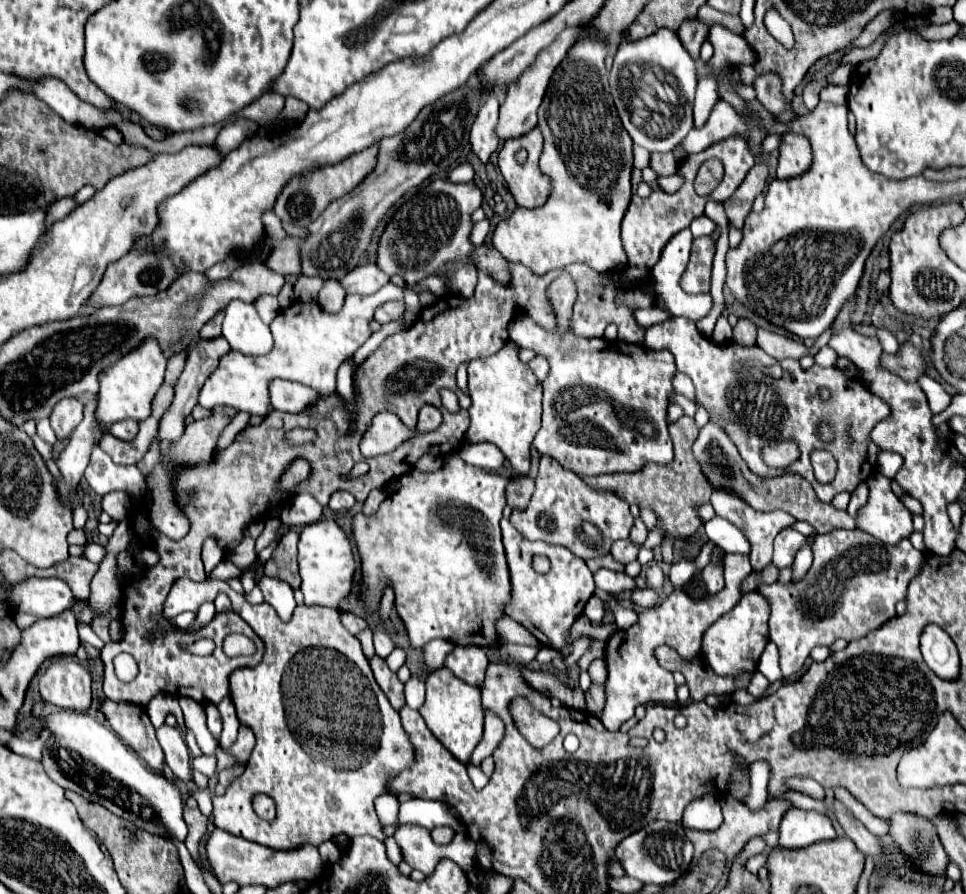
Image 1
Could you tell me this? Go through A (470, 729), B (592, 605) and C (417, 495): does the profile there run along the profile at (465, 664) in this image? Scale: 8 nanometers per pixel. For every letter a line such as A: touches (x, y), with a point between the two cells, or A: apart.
A: touches (461, 678)
B: apart
C: touches (469, 644)

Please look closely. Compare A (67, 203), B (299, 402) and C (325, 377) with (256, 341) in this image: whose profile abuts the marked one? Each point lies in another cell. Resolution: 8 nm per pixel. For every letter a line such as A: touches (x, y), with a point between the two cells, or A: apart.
A: apart
B: apart
C: touches (261, 354)

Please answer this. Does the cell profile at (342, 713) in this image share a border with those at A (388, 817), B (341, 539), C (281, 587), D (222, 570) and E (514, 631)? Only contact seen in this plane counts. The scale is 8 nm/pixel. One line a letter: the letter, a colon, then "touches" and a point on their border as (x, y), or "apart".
A: touches (376, 811)
B: touches (321, 605)
C: touches (278, 614)
D: touches (217, 579)
E: apart

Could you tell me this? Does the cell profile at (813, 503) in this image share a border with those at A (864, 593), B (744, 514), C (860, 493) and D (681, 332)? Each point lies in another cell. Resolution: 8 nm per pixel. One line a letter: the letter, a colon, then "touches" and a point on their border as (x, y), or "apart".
A: touches (836, 529)
B: touches (754, 508)
C: touches (850, 514)
D: touches (740, 455)

